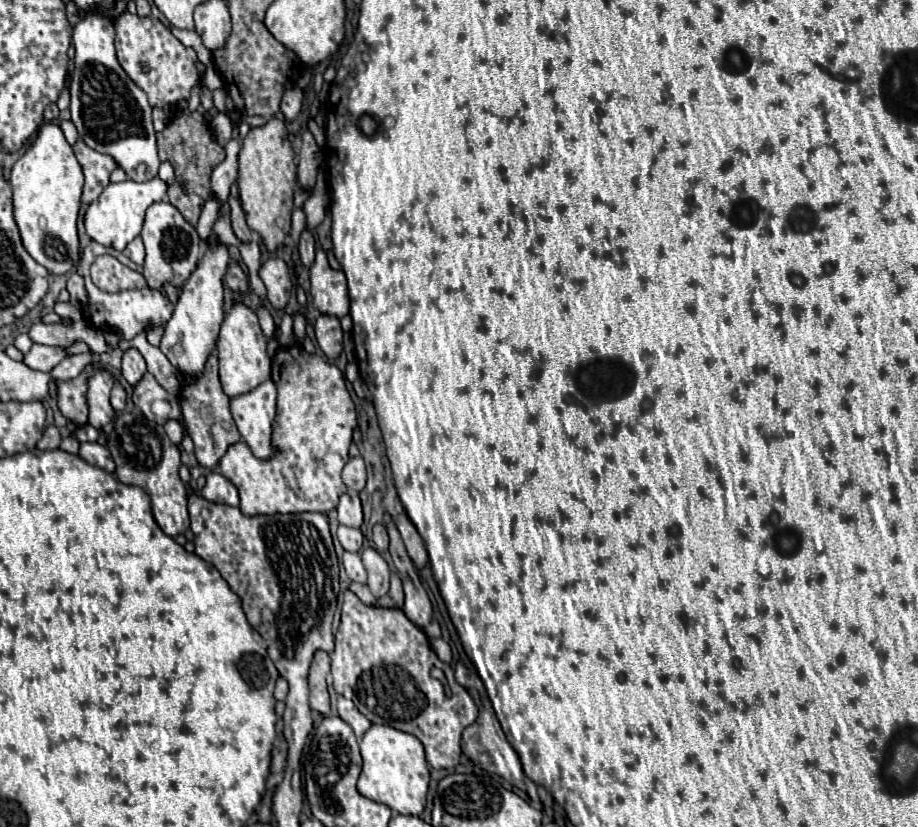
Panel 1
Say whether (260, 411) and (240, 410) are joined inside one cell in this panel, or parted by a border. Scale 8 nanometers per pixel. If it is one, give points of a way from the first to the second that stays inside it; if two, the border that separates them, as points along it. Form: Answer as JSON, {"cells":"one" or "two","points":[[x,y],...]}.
{"cells":"one","points":[[250,414]]}

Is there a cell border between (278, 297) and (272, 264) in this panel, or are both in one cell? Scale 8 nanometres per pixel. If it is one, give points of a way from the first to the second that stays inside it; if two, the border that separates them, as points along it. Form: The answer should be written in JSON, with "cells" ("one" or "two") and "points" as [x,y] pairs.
{"cells":"one","points":[[269,277]]}

